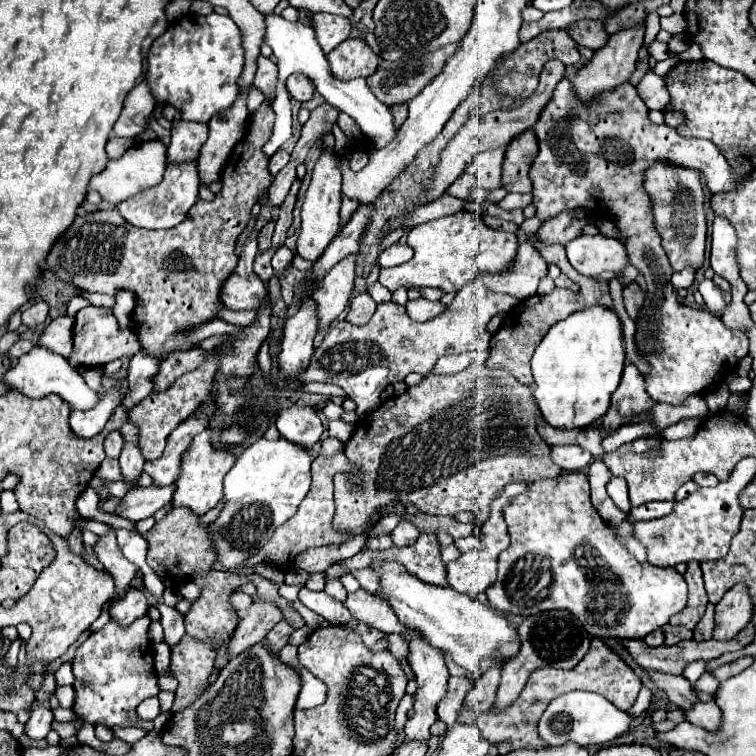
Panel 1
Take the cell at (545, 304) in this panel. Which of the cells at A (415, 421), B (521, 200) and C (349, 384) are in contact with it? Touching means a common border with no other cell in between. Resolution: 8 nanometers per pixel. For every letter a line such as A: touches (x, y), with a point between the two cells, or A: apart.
A: touches (511, 375)
B: apart
C: touches (512, 307)

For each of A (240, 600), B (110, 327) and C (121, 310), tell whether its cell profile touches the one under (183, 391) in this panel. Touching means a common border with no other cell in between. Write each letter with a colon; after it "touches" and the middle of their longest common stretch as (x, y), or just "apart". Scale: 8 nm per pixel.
A: apart
B: apart
C: apart

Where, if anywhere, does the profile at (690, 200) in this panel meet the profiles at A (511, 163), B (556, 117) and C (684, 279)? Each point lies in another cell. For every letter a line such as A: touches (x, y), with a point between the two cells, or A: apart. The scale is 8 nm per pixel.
A: apart
B: touches (651, 204)
C: touches (685, 267)

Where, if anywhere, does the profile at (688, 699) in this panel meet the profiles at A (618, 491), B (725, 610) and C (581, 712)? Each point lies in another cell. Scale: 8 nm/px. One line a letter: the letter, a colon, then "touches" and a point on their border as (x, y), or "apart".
A: apart
B: apart
C: apart

